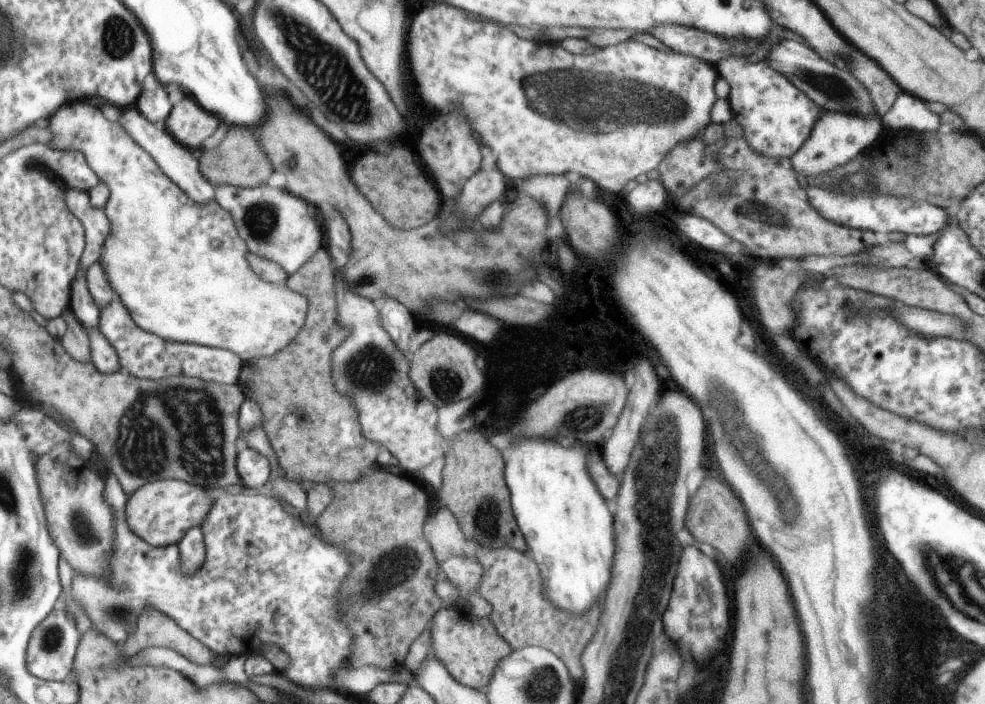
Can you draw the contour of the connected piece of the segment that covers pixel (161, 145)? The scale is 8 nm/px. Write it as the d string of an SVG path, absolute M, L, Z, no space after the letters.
M135 105L131 107L121 107L122 115L119 122L137 139L159 163L159 166L170 176L187 194L190 194L198 203L202 205L210 204L216 200L216 192L213 192L214 186L211 186L200 169L200 160L193 156L194 151L187 148L185 145L181 146L167 129L160 129L156 124L147 120L145 116L136 108Z

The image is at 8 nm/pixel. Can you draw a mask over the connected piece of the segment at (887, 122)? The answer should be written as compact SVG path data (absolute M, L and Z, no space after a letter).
M899 92L887 114L881 116L883 126L909 128L909 130L935 130L937 114L933 114L925 102L913 98L907 92Z

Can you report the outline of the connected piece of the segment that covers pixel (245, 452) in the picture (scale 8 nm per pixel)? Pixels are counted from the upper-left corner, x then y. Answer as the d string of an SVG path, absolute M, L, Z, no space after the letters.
M240 447L237 467L242 486L245 489L259 490L270 482L270 462L255 450Z

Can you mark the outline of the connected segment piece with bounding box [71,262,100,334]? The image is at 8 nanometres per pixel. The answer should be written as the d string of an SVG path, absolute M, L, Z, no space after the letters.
M81 262L76 270L75 280L71 283L71 309L79 316L87 334L91 330L100 330L100 308L89 292L87 272L81 270Z

